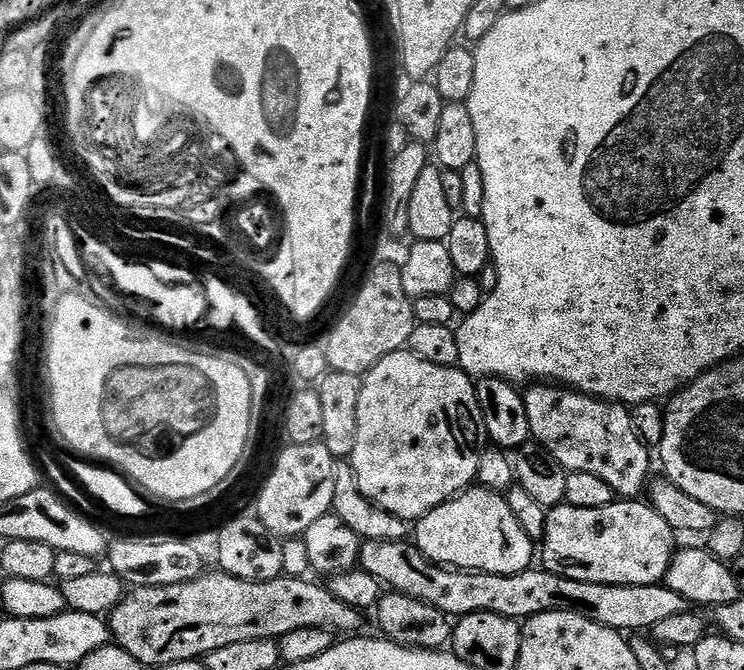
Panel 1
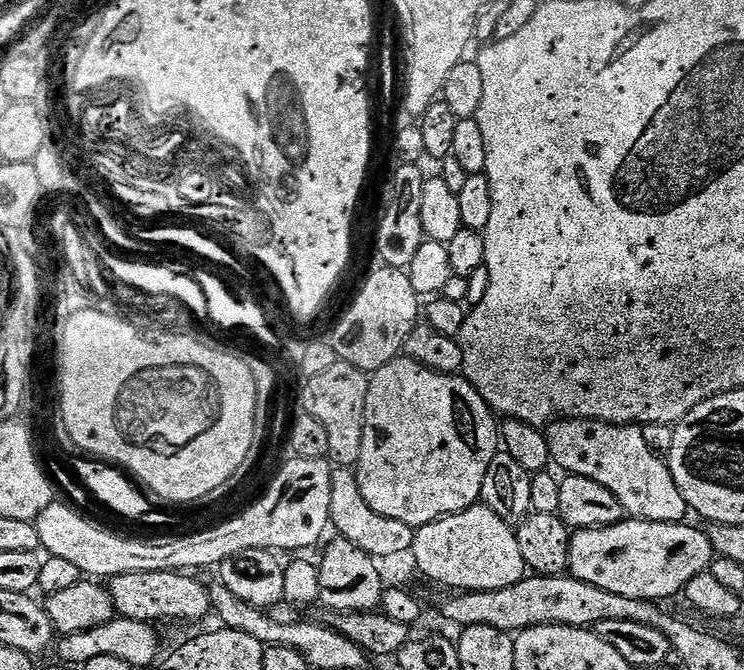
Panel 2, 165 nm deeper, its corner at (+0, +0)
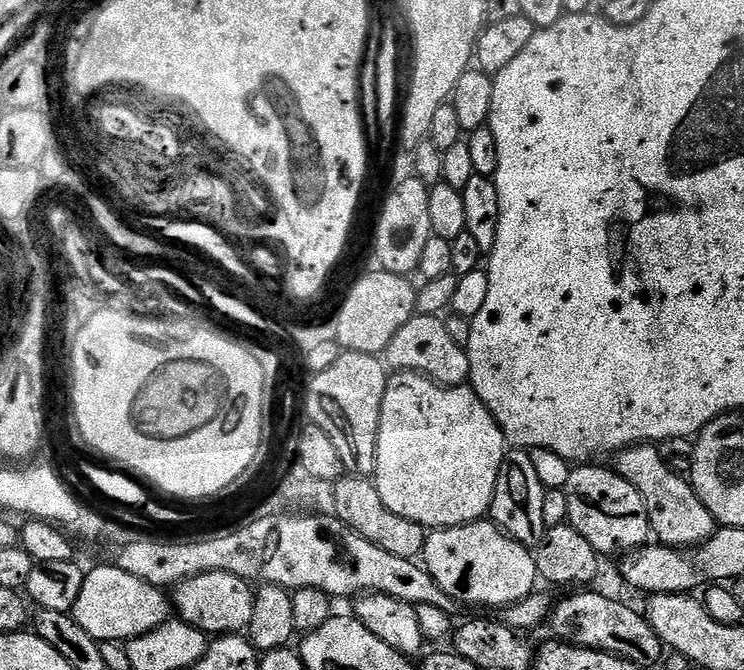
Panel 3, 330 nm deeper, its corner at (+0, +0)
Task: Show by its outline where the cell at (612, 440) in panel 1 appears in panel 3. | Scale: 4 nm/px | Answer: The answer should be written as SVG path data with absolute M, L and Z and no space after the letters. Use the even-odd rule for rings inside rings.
M633 446L615 453L614 471L638 492L648 516L648 527L657 545L666 548L692 550L711 538L718 525L712 515L697 500L687 479L675 476L667 468L665 457L652 446Z

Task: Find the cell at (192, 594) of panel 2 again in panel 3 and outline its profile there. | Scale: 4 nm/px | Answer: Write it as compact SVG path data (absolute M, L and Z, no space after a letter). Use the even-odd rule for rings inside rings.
M207 572L176 585L170 600L175 615L190 627L213 637L227 636L243 633L247 629L253 601L248 588L249 585L236 576L225 572Z

